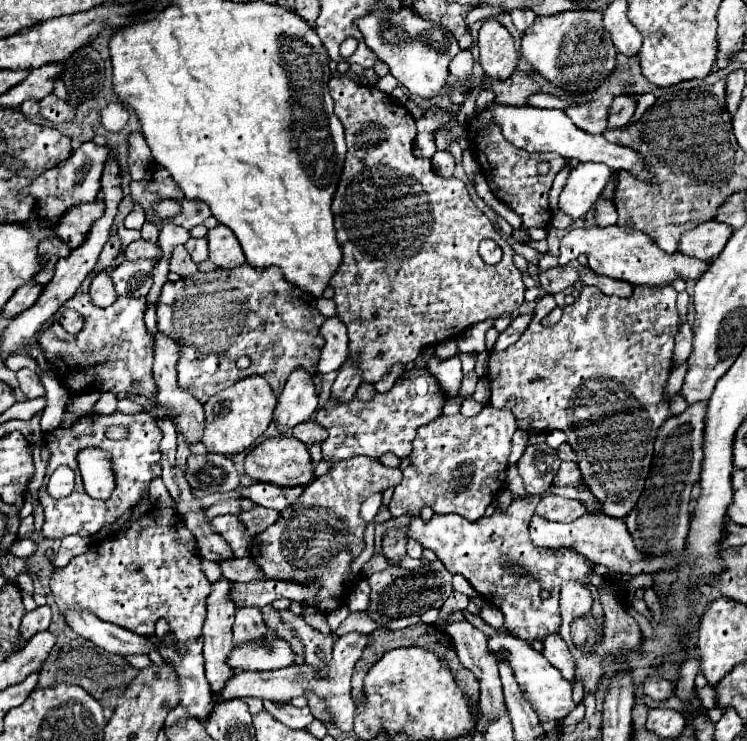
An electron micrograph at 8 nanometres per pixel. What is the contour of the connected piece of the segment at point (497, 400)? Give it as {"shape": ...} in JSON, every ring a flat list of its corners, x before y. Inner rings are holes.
{"shape":[[584,286,578,300,572,306,564,308,564,314,560,318,558,324,554,326,544,326,542,320,557,307,557,303,553,295,547,294,538,298,536,302,536,314,528,326,528,330,520,336,520,340,512,346,508,346,502,352,492,352,490,360,488,360,488,384,490,384,490,406,494,408,504,408,504,404,508,402,510,396,516,396,518,404,512,408,512,414,516,418,516,426,520,430,526,432,544,432,544,430,562,430,568,436,568,444,574,448,574,452,578,454,578,468,582,472,584,482,588,482,588,488,592,490,592,494,596,494,596,498,600,498,600,502,604,502,604,514,612,516,612,518,626,518,630,514,630,510,636,506,642,490,644,490,644,478,648,476,650,470,650,462,652,462,652,446,654,446,654,438,658,428,668,420,668,402,664,400,664,384,672,372,672,350,674,350,674,336,678,332,680,326,680,318,678,318,678,310,676,310,676,290,672,286,635,286,634,292,630,298,618,298,618,296,606,296,604,292,600,292,596,286]]}

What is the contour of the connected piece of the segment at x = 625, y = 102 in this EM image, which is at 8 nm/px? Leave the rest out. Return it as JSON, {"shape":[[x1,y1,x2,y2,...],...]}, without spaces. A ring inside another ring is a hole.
{"shape":[[616,96,612,100,612,106,608,108,608,130,616,130,620,126,626,126,628,120,632,118,636,106,632,104,630,98,624,96]]}

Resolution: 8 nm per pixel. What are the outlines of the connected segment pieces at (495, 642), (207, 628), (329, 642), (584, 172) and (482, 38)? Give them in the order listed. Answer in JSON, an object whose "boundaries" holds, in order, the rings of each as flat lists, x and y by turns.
{"boundaries":[[[506,632,500,634,492,634,488,638,488,652,500,656,506,654,506,662,510,662,510,668,514,672,514,678,524,694,524,698,530,702,530,706,534,708,534,712,538,714,538,720,542,724,546,722,556,722,566,718,572,710,574,710,574,702,572,702,572,684,568,680,564,680,560,676,560,670,556,670,540,652,536,652,528,642,512,638]],[[226,578,212,584,212,592,208,596,208,616,204,622,204,660,206,660,204,668,206,668,206,680,210,684,214,704,222,702,222,698,220,698,222,688,236,674,236,670,228,664,230,652,234,648,234,644,232,644,232,622,234,622,234,610,236,610,232,606,232,600,228,598,228,590,230,590,230,582]],[[280,610,280,616,284,622,288,622,296,628,296,634,304,642,304,648,306,648,308,666,320,674,332,660,332,648,334,648,332,634,326,636,326,634,314,630,312,626,308,626,302,620,302,616,294,616,290,610]],[[584,162,572,168,560,194,560,210,572,218,584,216,594,206,610,174,612,172,608,170,608,166,600,166,594,162]],[[486,20,478,34,480,64,490,78,508,78,518,64,518,52,510,32,496,20]]]}

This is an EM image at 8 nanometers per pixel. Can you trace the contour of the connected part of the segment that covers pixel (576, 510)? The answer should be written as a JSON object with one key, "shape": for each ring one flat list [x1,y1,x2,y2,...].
{"shape":[[544,496,536,508,536,514,552,522,574,522,584,514,584,506,560,496]]}

